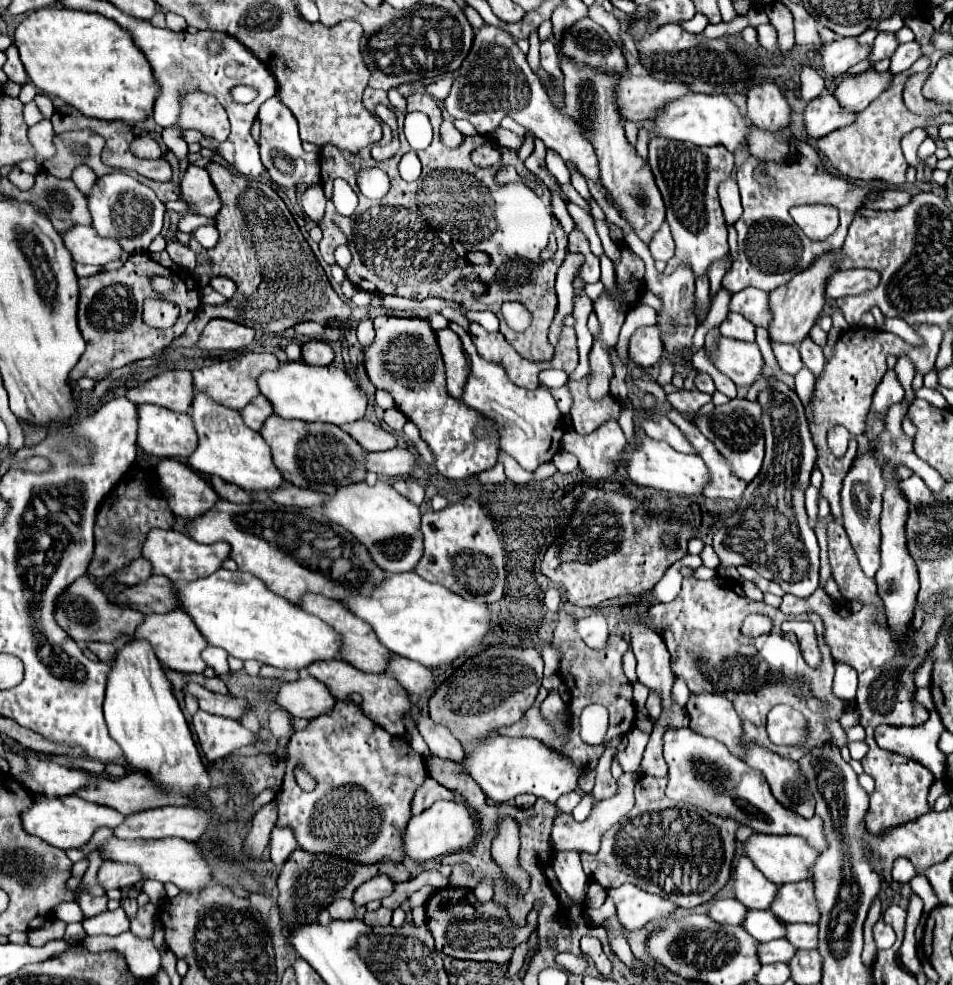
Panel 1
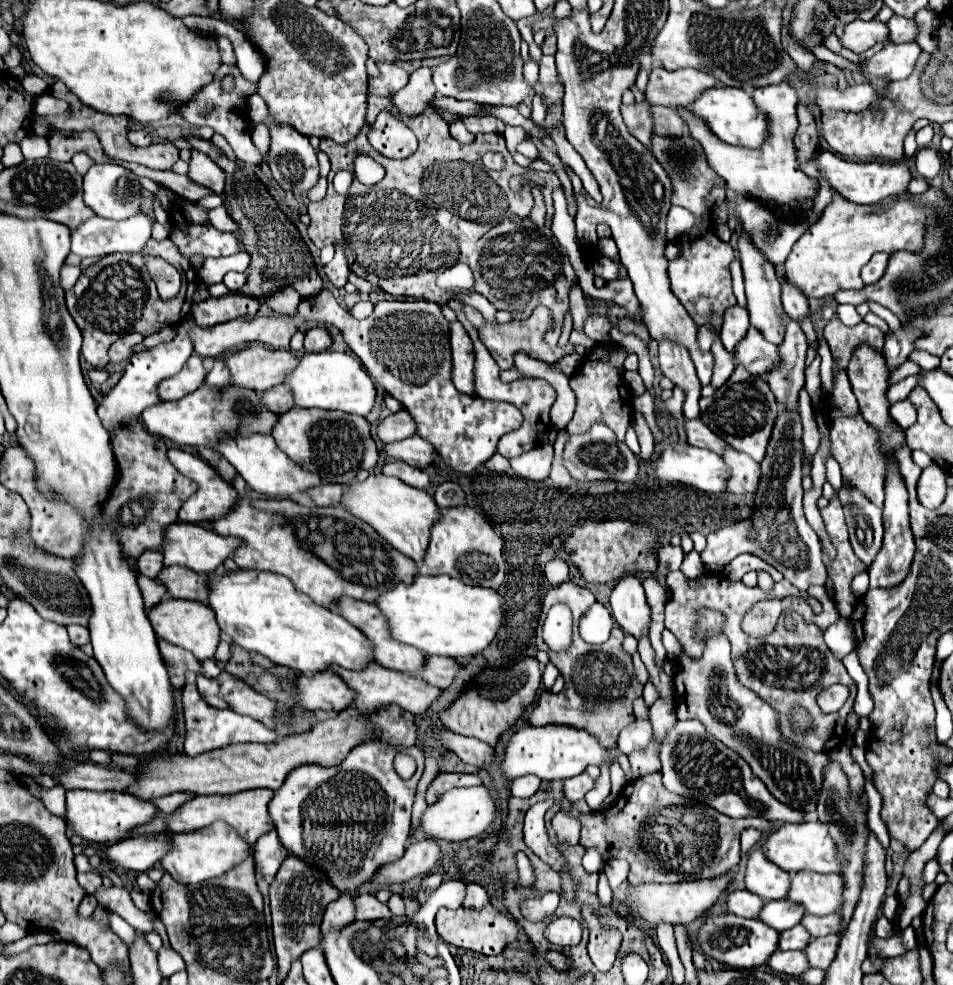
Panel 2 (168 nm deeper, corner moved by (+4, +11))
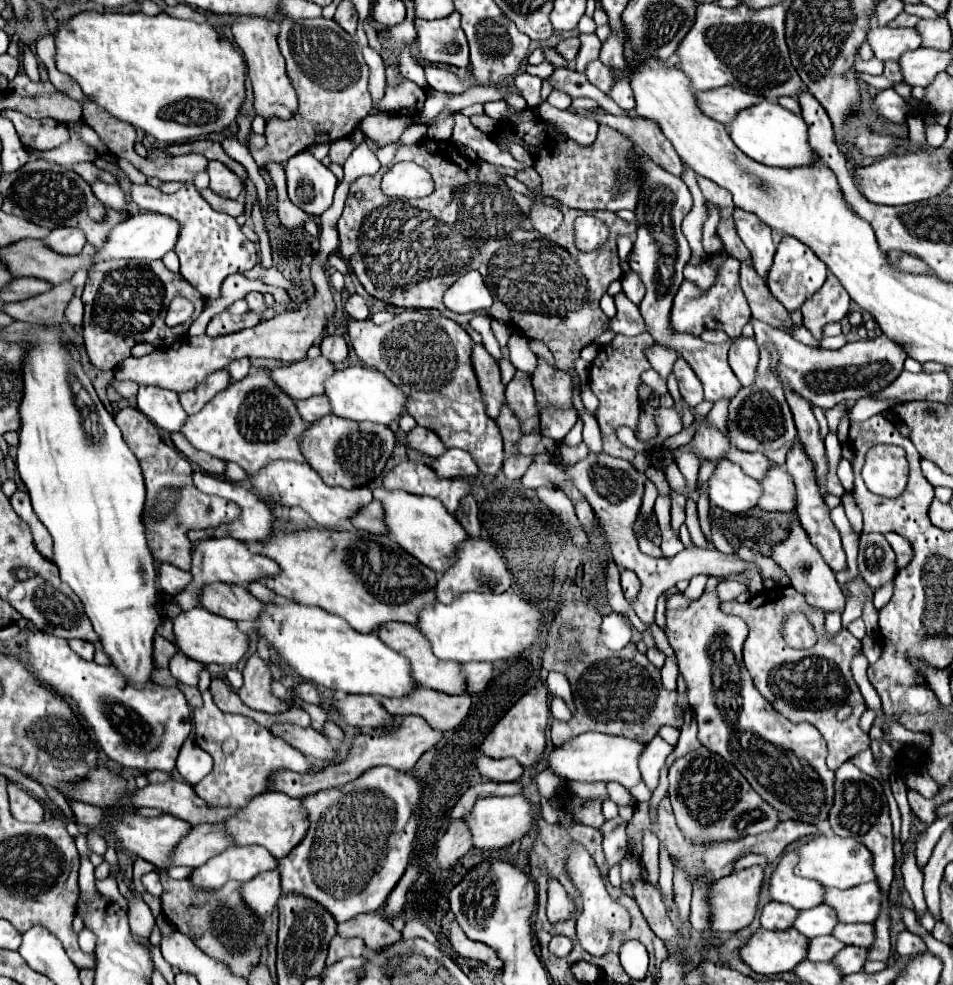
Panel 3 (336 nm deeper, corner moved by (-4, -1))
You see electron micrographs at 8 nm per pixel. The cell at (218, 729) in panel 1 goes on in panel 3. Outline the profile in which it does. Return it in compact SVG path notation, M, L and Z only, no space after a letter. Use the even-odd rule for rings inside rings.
M210 692L202 694L204 704L200 708L194 708L194 730L196 730L196 742L202 750L206 750L214 758L212 772L196 786L196 794L208 802L208 806L214 808L240 808L244 806L252 796L262 794L266 790L266 778L276 772L278 768L288 768L294 772L310 772L312 764L310 760L286 744L284 740L276 738L260 726L256 720L240 714L226 714L222 712Z

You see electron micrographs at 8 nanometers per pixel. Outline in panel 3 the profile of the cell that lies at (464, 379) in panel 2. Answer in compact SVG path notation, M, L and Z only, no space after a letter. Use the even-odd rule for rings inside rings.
M476 344L472 350L472 368L478 378L486 414L490 418L496 418L500 412L500 404L504 402L504 384L500 382L498 364L492 360L492 356L486 352L482 344Z

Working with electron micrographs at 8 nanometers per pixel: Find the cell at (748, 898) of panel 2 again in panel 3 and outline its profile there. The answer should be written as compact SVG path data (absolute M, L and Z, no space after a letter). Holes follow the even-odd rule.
M768 902L760 912L760 924L766 930L788 930L796 914L798 912L794 908L788 908L788 904Z

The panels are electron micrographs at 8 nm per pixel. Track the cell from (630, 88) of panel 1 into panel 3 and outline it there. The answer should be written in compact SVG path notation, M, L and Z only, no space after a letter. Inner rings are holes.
M722 86L722 88L714 88L714 90L696 92L698 108L706 116L710 116L710 118L714 118L726 126L736 112L740 112L752 104L758 104L760 100L762 100L760 96L746 94L734 86Z

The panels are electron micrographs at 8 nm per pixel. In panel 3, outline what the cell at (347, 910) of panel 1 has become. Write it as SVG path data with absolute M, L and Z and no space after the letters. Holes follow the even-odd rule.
M336 934L328 948L326 964L334 964L334 960L342 960L346 956L362 956L366 952L366 944L360 938L344 938Z

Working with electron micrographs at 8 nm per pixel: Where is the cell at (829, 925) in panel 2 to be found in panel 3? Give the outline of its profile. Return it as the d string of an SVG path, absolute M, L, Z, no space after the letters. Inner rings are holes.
M836 924L832 936L844 944L868 948L872 944L872 924Z

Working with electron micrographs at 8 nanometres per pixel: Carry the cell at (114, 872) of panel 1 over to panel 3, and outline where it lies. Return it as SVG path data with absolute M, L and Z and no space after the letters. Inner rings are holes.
M196 824L170 852L170 866L196 868L228 846L232 846L232 840L224 836L220 824Z

